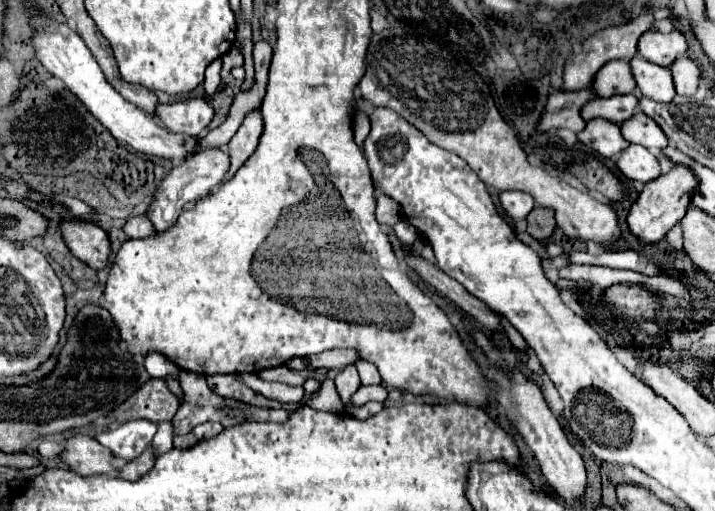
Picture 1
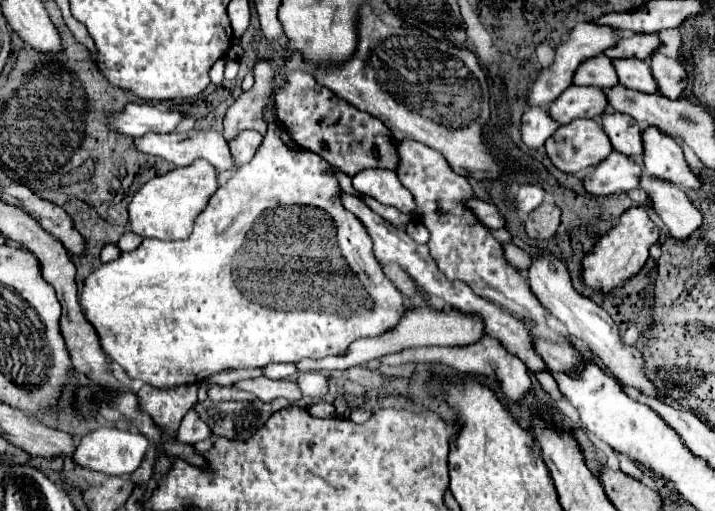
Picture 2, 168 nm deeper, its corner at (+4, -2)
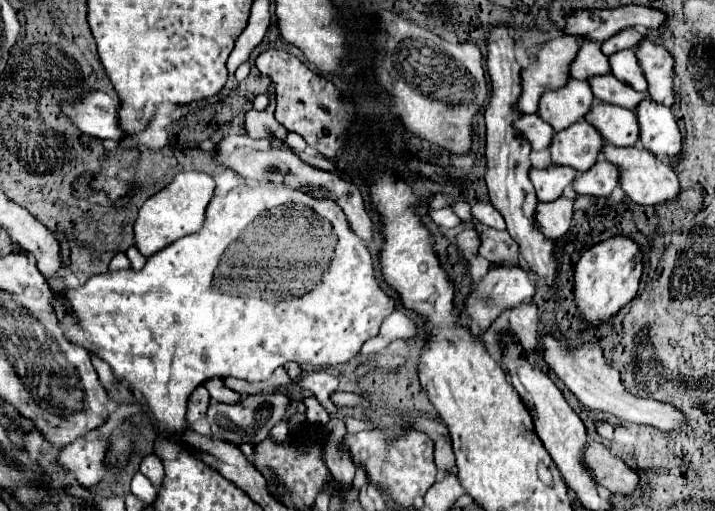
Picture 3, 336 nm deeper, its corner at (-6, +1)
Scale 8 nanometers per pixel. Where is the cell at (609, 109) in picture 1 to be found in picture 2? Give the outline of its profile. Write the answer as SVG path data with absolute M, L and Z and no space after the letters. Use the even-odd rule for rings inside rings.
M570 86L554 104L550 104L548 112L558 124L570 124L576 118L594 118L598 120L606 112L608 100L600 88L590 86Z

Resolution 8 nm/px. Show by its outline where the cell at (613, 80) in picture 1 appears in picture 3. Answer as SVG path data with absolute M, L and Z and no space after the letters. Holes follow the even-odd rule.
M586 41L580 47L580 53L576 55L576 61L572 63L572 77L586 81L598 75L610 73L610 61L602 53L598 41Z

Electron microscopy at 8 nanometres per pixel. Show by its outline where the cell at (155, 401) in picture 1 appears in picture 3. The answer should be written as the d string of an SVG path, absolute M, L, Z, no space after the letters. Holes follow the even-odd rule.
M204 385L196 387L196 391L192 393L192 397L188 399L188 413L186 413L186 421L192 425L196 419L204 417L206 415L206 409L208 409L208 403L210 403L210 393Z

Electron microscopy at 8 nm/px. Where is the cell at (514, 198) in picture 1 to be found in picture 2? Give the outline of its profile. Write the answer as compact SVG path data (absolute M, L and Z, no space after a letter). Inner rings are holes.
M522 184L516 196L516 208L520 212L520 216L526 216L528 212L532 212L534 208L538 208L544 200L544 188L540 184Z

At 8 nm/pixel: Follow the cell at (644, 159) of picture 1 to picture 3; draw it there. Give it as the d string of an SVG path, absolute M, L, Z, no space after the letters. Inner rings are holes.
M600 159L592 169L580 175L580 179L574 185L574 191L580 195L608 197L618 185L620 185L620 169L614 163Z

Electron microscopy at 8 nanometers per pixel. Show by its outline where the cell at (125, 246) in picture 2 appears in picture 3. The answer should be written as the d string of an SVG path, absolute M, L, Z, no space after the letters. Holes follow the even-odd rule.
M132 245L132 247L126 251L126 255L128 255L128 259L130 259L130 267L134 267L134 269L142 269L142 267L144 267L146 257L136 249L136 245Z

